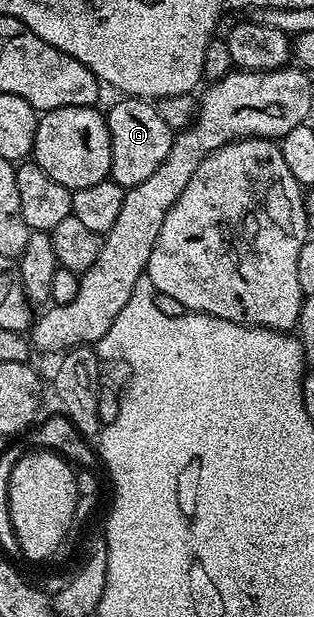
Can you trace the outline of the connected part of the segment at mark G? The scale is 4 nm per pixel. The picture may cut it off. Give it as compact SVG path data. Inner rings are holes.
M123 96L118 100L122 101L116 102L104 113L112 147L109 180L128 190L133 185L144 183L144 179L148 179L148 175L152 175L152 171L168 159L176 133L168 127L168 123L164 123L164 119L160 119L157 104L140 97Z

